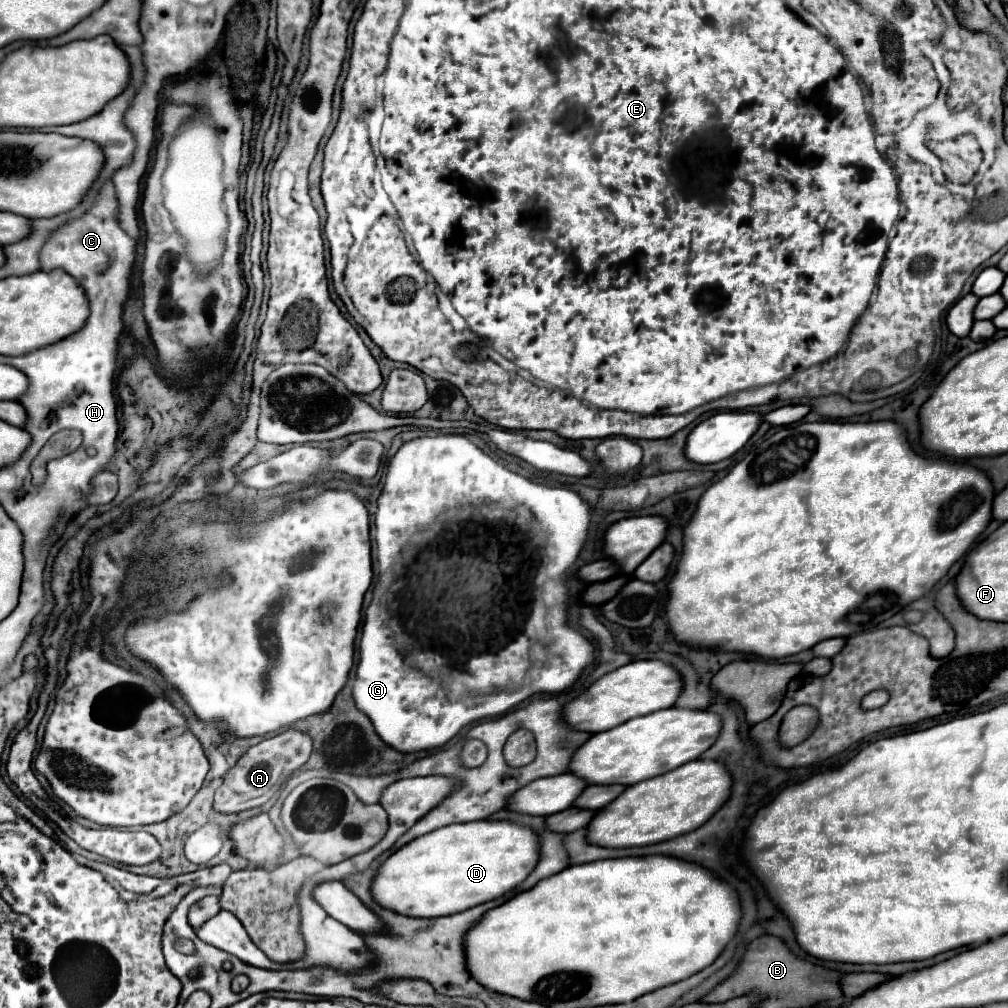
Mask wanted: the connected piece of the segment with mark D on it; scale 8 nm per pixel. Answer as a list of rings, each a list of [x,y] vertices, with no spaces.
[[[482,820],[464,822],[458,826],[444,826],[396,850],[380,868],[372,882],[372,894],[382,906],[400,914],[416,918],[440,918],[464,912],[488,900],[500,898],[524,882],[540,860],[540,840],[536,832],[524,824],[510,820]]]

